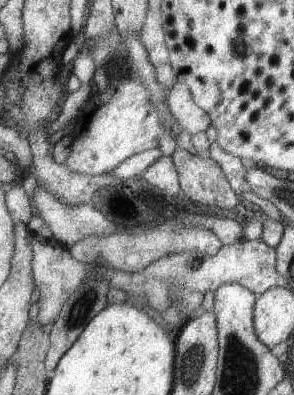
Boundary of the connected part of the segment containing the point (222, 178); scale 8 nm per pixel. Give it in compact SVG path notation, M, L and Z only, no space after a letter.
M177 147L172 154L184 192L206 206L236 208L240 195L232 188L225 170L211 156L203 157Z

